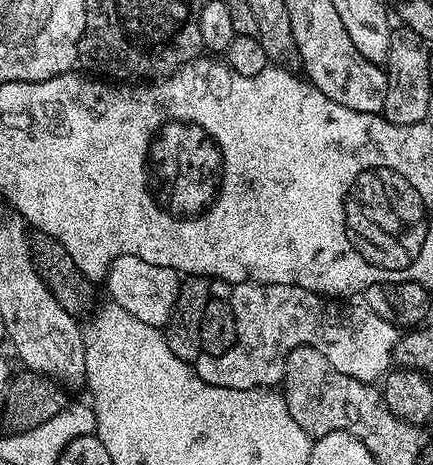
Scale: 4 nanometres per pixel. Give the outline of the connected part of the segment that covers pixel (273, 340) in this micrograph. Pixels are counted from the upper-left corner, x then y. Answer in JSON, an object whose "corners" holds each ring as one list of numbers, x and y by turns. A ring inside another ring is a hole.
{"corners":[[243,281,233,286,231,300,237,324,237,341,223,355,197,358,195,368,203,383,228,389,277,387,285,380,285,360,295,347,315,347,343,375,377,383,390,372,398,326,375,315,368,305,342,304,298,285,261,285],[345,305,345,306,341,306]]}

